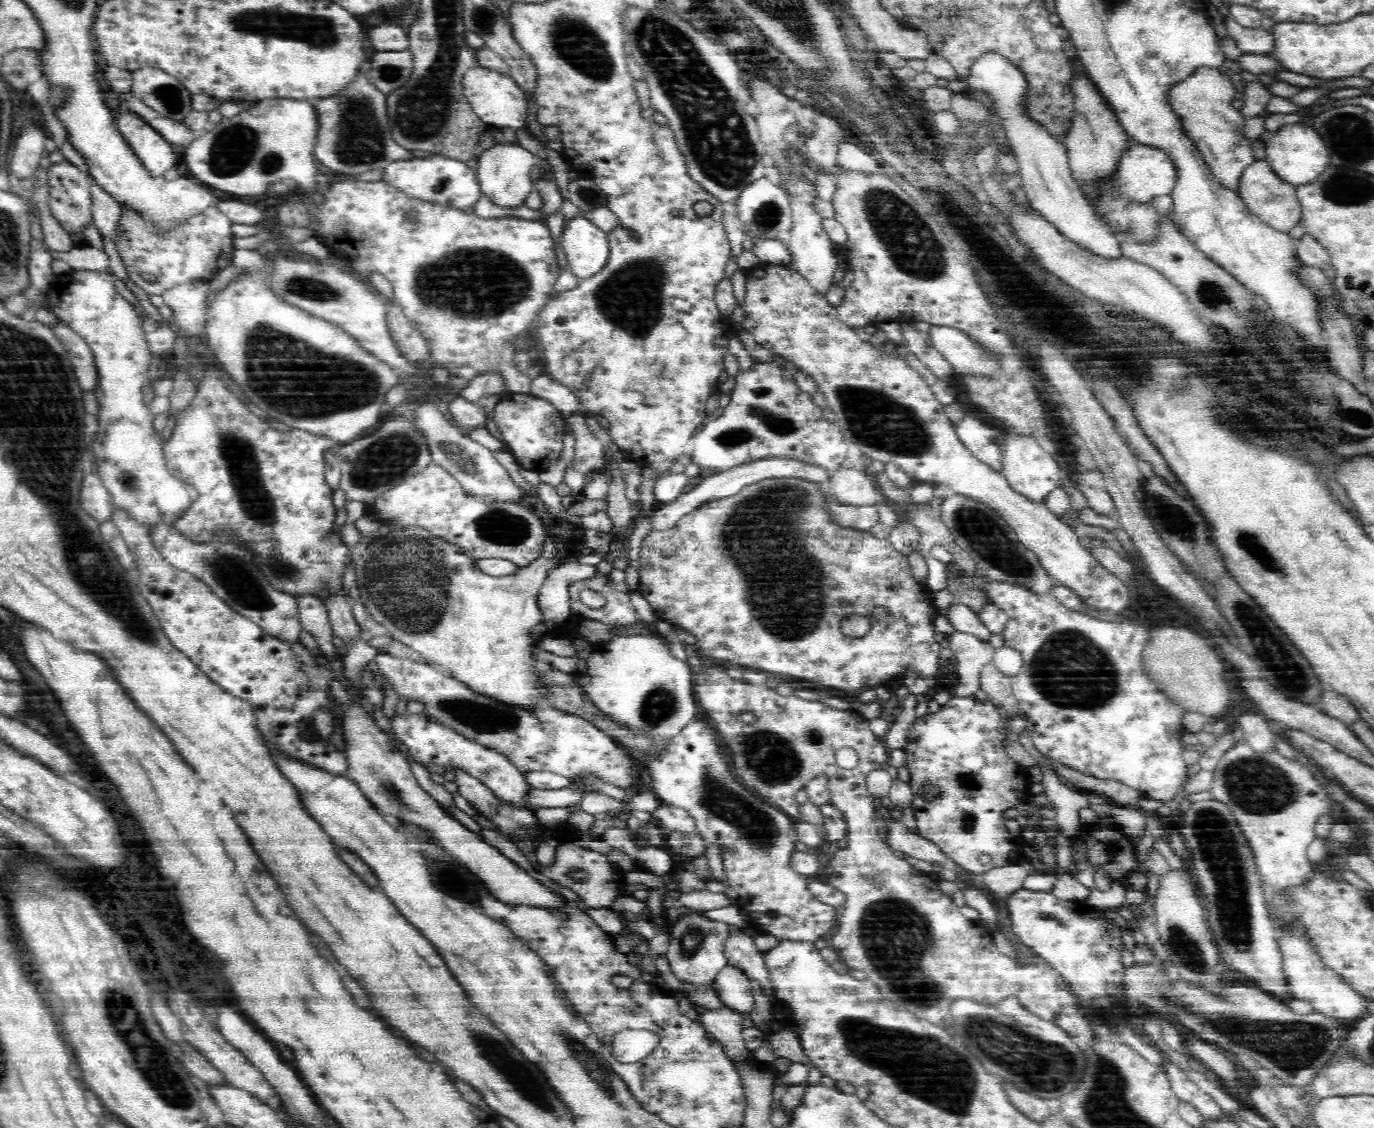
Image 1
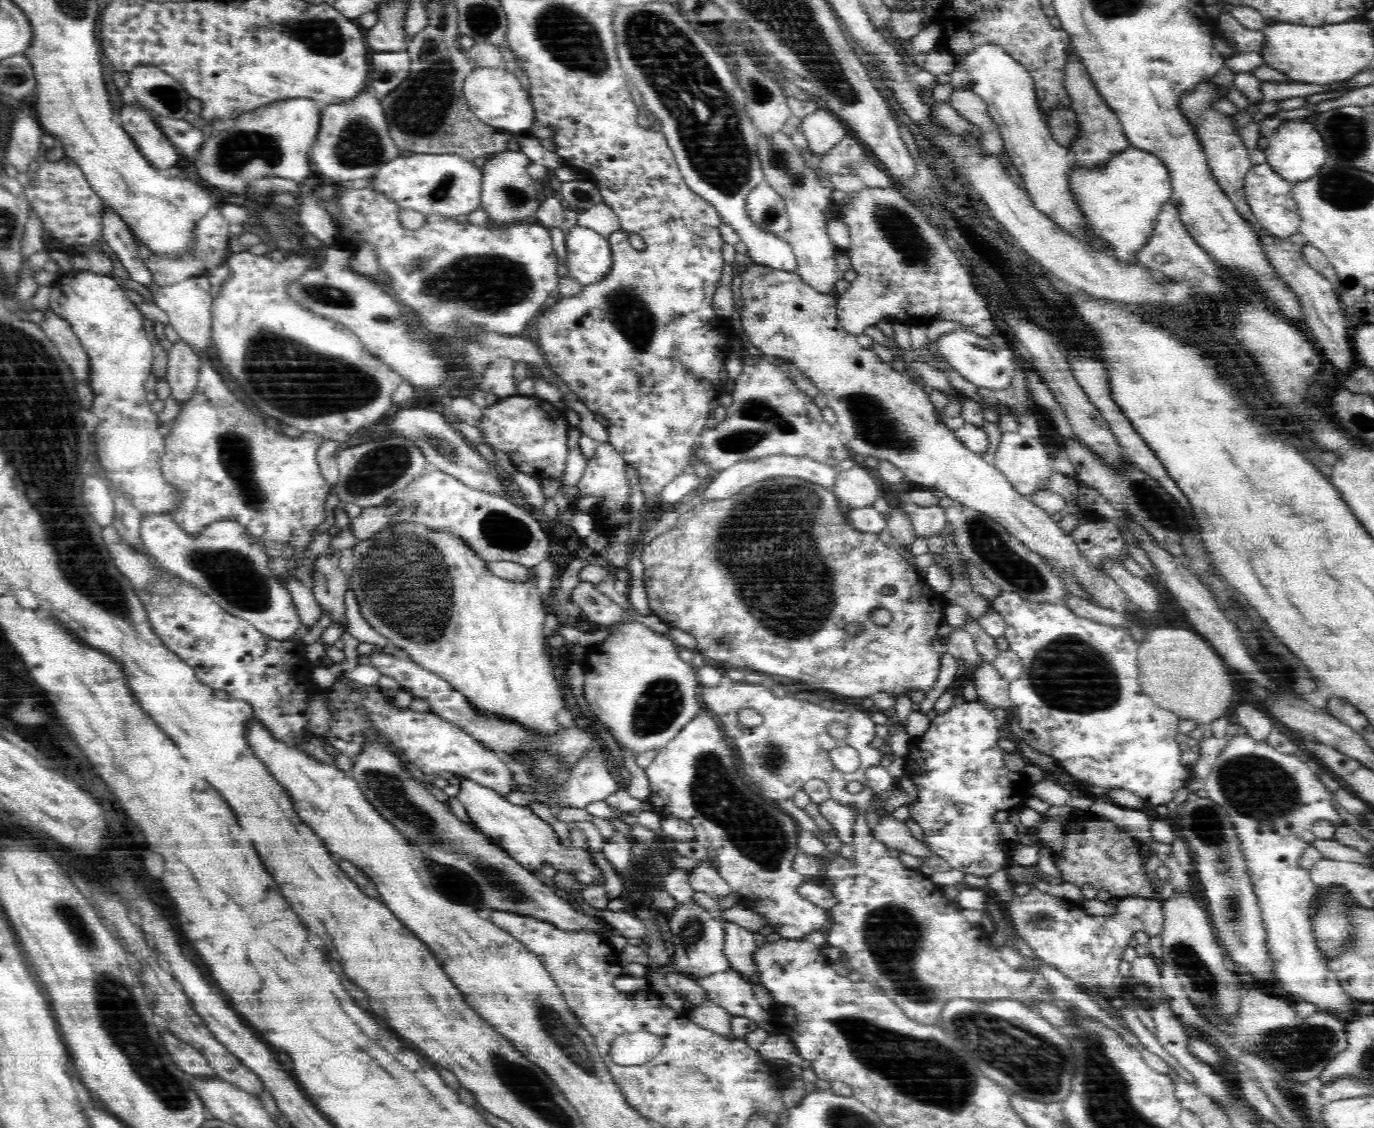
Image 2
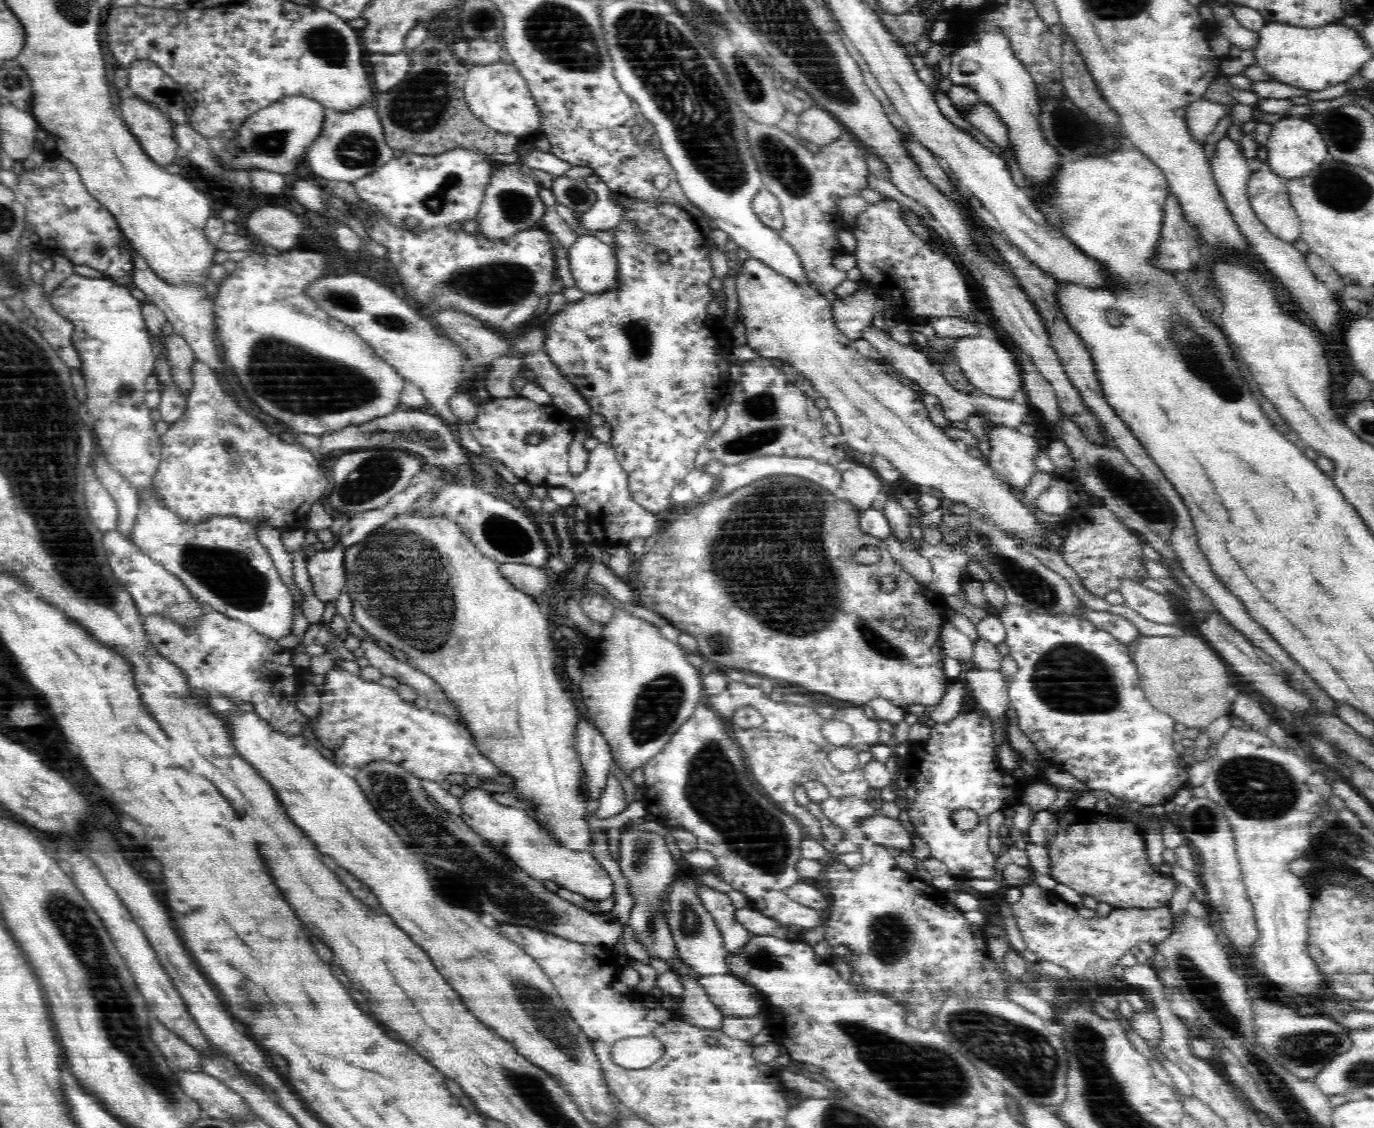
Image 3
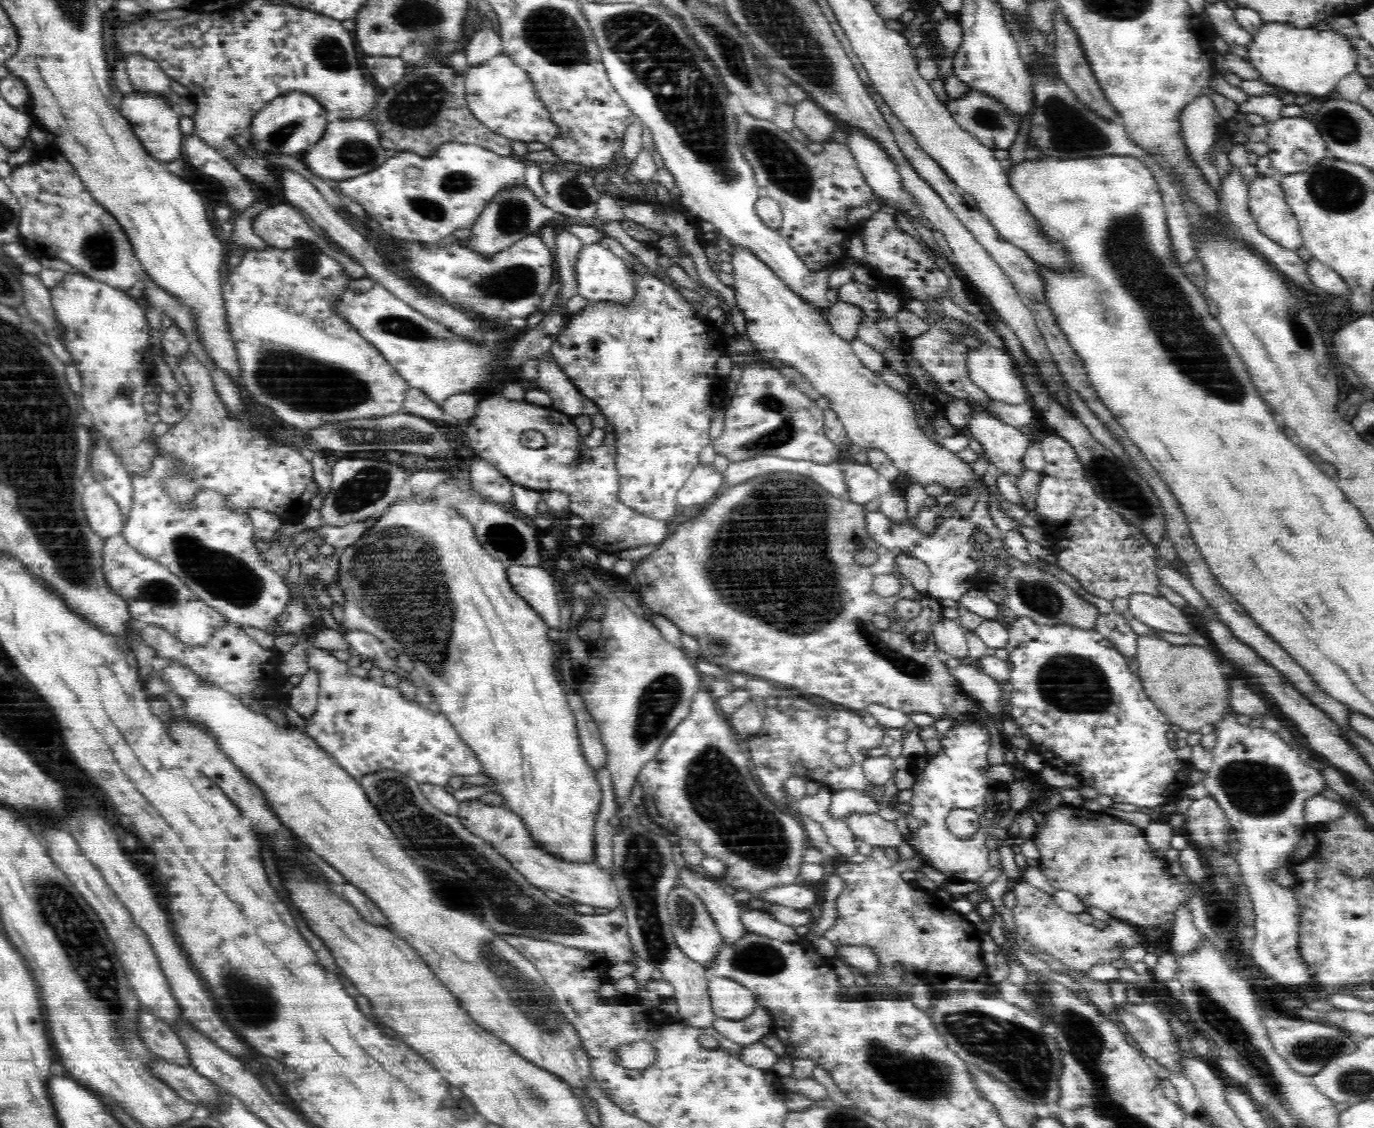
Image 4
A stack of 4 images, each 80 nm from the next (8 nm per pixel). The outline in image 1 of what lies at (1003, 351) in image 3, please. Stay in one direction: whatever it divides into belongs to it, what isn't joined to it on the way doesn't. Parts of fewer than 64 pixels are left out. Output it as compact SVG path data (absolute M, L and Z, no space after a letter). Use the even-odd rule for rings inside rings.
M932 325L929 341L952 365L955 373L982 373L992 376L998 373L997 356L985 356L985 352L964 332L951 326Z

